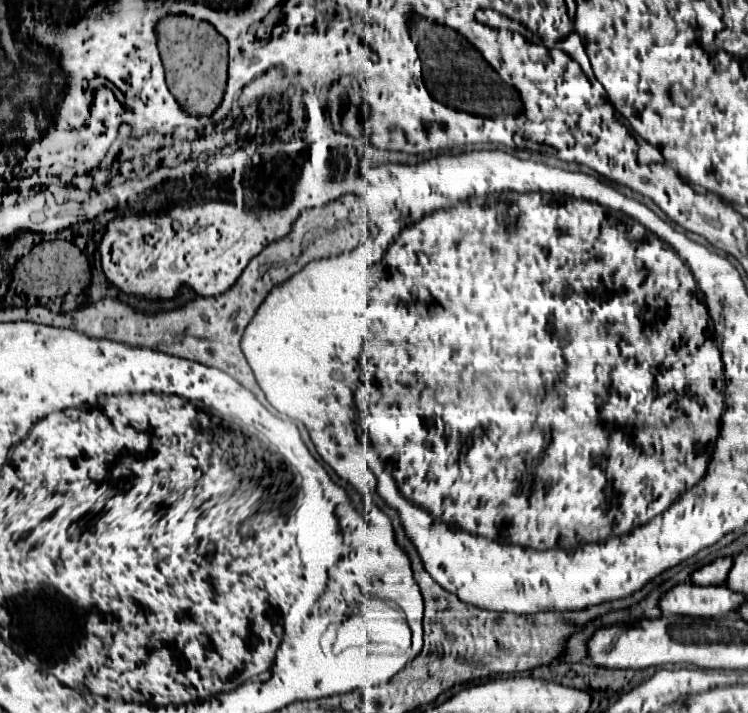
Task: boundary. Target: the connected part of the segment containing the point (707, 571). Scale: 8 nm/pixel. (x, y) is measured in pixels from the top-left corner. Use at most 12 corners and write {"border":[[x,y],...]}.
{"border":[[716,559],[692,573],[696,585],[724,585],[732,559]]}

